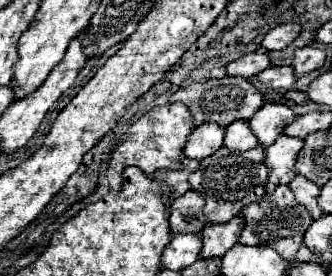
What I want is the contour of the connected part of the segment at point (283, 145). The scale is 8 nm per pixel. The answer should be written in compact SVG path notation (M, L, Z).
M280 135L276 143L266 149L266 167L270 169L266 191L274 191L278 185L288 185L296 177L296 157L298 151L304 147L304 141L298 137Z

